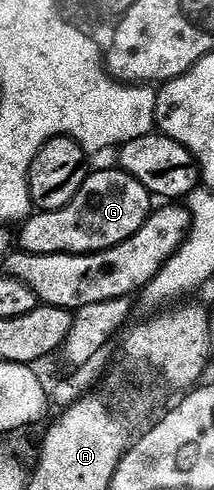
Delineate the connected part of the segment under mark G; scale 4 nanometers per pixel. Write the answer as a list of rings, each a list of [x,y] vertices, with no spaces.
[[[119,167],[92,172],[64,208],[53,212],[37,211],[19,225],[19,247],[35,256],[88,256],[91,252],[110,250],[142,230],[150,215],[148,200],[150,193],[146,186]]]

